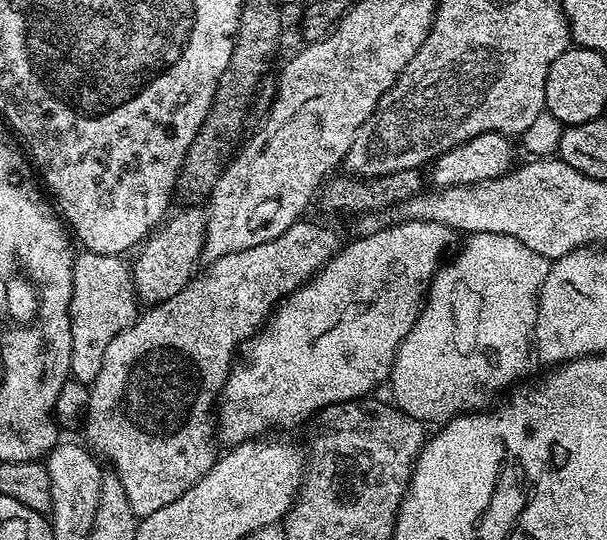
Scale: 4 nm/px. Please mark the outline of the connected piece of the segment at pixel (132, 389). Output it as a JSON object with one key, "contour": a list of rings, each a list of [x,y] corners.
{"contour":[[[305,221],[291,224],[283,236],[275,236],[267,244],[255,244],[255,248],[231,252],[231,256],[208,263],[206,270],[190,278],[171,300],[148,307],[136,322],[107,344],[99,376],[89,386],[89,402],[83,415],[84,441],[94,451],[109,450],[112,473],[123,484],[134,514],[144,516],[167,508],[171,500],[179,500],[187,488],[211,469],[219,450],[213,447],[215,404],[209,398],[218,401],[235,355],[268,322],[279,303],[305,285],[341,249],[343,242],[337,239],[335,231]]]}

